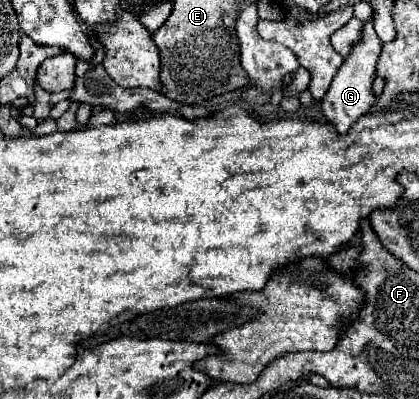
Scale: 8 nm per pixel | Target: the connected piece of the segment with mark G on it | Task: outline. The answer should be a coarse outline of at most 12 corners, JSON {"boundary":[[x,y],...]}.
{"boundary":[[372,19],[350,49],[322,111],[340,135],[374,103],[382,41]]}

